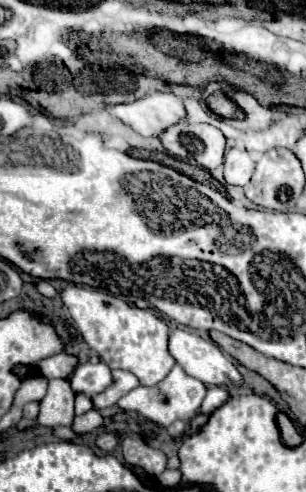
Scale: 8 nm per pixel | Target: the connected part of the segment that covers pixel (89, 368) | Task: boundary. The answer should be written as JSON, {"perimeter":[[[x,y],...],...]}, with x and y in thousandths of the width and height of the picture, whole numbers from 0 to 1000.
{"perimeter":[[[288,736],[255,744],[229,776],[242,797],[268,797],[301,809],[353,789],[353,780],[366,776],[366,764],[359,764],[359,748],[340,736],[320,736],[320,740]]]}

